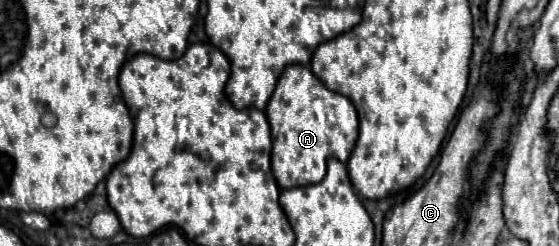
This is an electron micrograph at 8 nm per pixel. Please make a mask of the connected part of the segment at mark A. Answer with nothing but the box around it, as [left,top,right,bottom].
[265,65,357,189]

